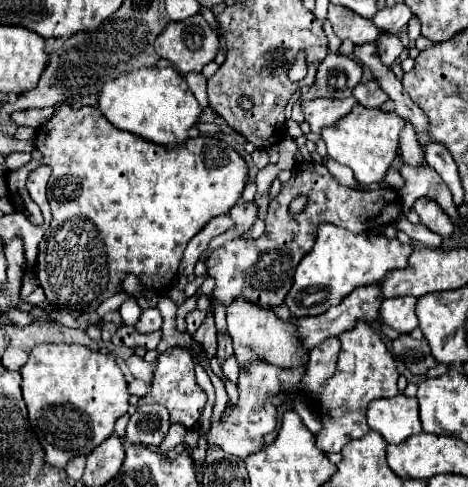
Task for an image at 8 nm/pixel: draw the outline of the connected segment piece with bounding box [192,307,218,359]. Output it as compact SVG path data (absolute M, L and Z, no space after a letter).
M214 307L208 309L208 315L206 315L204 323L198 327L196 333L192 333L192 339L198 341L206 349L210 359L216 355L218 343L216 343L216 335L214 335Z

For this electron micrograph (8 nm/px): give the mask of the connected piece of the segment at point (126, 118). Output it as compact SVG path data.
M150 67L138 71L134 69L134 73L122 73L122 77L116 77L102 87L98 107L118 129L166 147L182 145L202 113L202 107L188 89L188 83L174 67Z

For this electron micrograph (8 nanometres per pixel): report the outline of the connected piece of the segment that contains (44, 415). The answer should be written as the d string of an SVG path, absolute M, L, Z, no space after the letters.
M46 343L36 345L30 351L28 363L20 369L22 373L22 393L30 413L30 425L46 451L46 463L56 467L66 467L66 463L76 455L88 455L96 445L112 435L114 423L120 415L128 411L128 383L116 365L114 355L104 355L90 351L84 345L70 343Z

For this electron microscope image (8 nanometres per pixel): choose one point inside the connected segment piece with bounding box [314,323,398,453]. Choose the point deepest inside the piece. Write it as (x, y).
(365, 370)

